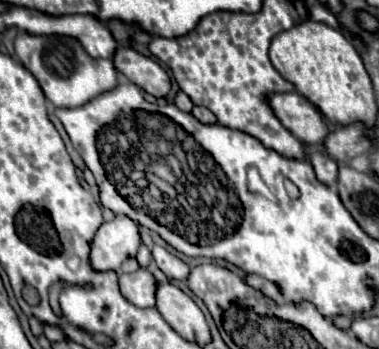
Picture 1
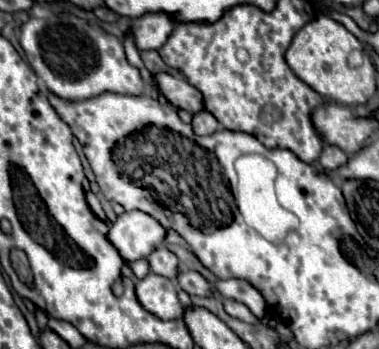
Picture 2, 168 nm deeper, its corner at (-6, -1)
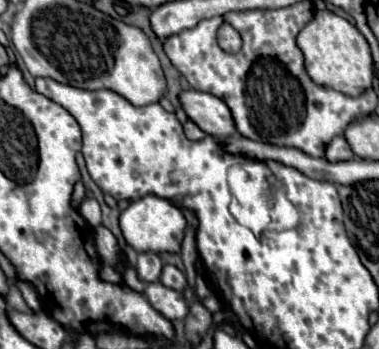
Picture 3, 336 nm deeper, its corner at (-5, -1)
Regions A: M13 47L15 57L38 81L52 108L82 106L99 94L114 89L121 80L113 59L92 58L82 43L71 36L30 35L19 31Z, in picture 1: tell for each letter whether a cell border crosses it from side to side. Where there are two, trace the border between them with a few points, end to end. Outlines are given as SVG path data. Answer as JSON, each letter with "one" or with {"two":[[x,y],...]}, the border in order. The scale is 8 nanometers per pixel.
{"A":"one"}

